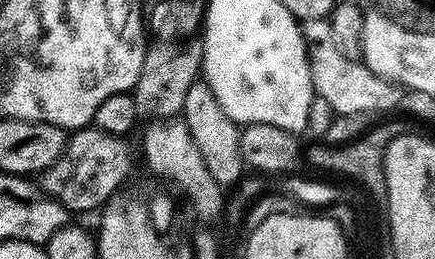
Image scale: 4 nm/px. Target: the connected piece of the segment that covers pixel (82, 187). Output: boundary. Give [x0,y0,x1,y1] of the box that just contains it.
[38,127,132,214]

